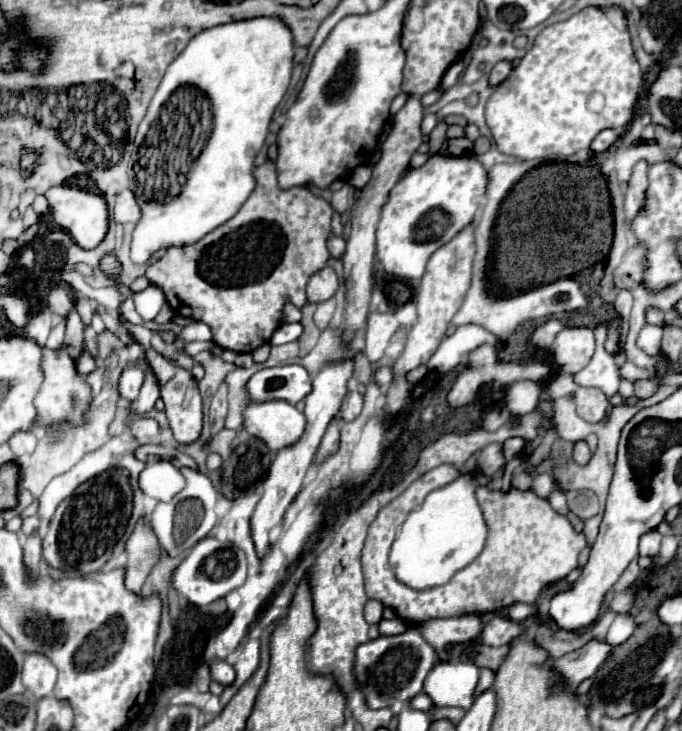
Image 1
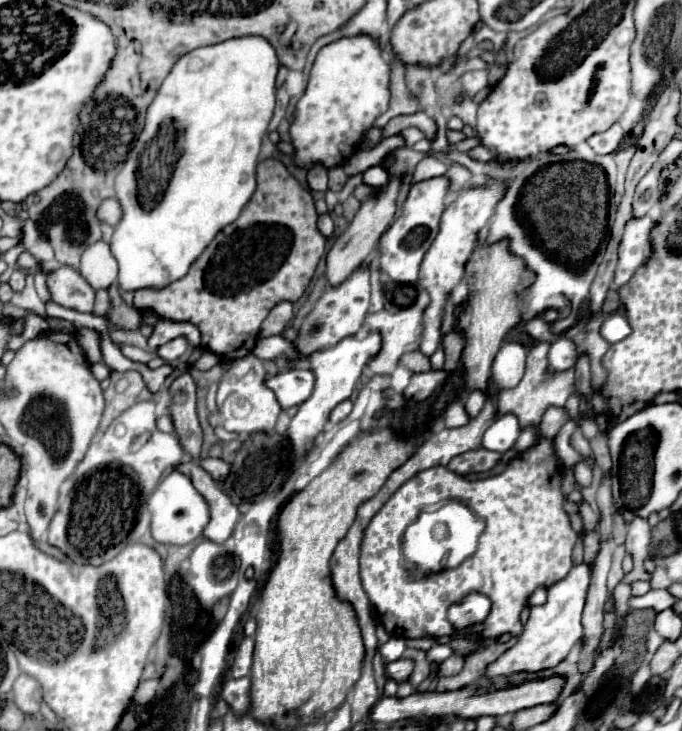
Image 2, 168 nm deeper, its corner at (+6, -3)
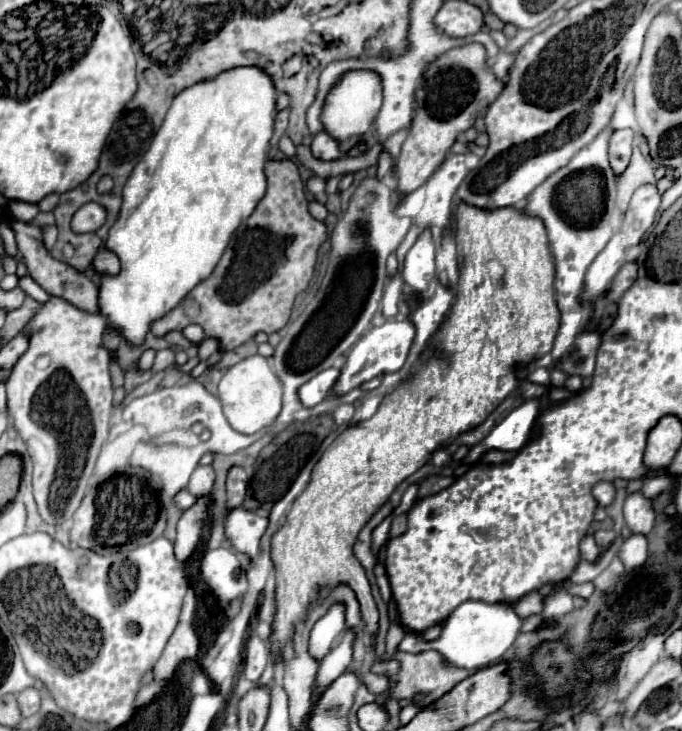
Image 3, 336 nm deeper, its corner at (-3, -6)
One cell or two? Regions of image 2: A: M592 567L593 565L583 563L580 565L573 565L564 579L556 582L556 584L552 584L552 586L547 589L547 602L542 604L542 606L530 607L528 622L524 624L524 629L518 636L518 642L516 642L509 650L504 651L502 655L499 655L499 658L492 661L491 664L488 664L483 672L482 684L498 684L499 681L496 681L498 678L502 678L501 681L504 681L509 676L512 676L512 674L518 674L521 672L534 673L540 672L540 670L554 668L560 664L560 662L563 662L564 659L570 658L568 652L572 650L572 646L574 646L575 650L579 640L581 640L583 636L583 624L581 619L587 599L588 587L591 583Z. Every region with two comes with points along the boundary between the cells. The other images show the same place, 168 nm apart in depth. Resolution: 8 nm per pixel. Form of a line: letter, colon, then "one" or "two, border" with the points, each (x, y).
A: one

